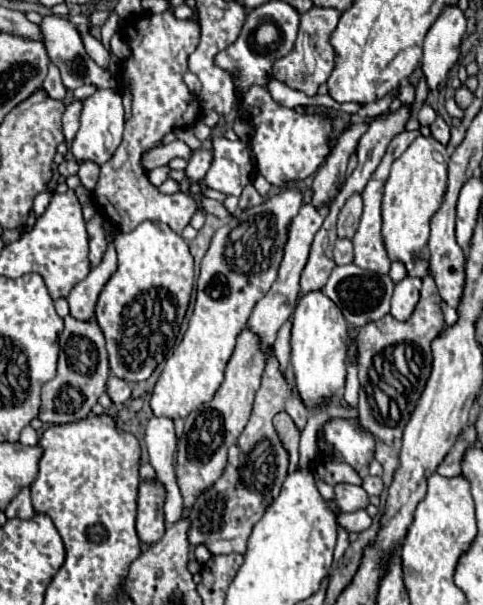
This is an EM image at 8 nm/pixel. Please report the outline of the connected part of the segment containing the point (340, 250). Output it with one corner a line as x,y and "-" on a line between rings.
338,238
334,244
334,262
336,264
350,264
354,260
354,248
352,240
348,238

